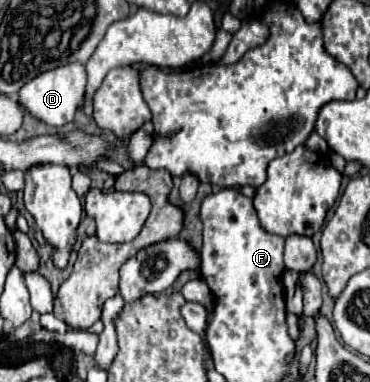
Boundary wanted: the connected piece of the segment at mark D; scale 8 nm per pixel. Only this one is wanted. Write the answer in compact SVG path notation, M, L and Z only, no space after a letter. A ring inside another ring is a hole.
M79 61L55 67L51 71L45 71L41 75L37 75L35 79L31 79L29 83L25 83L21 87L21 91L17 93L17 101L25 105L25 109L29 111L29 115L33 115L35 119L41 119L43 123L51 125L51 127L63 127L67 123L73 121L75 111L83 105L85 101L85 65Z

